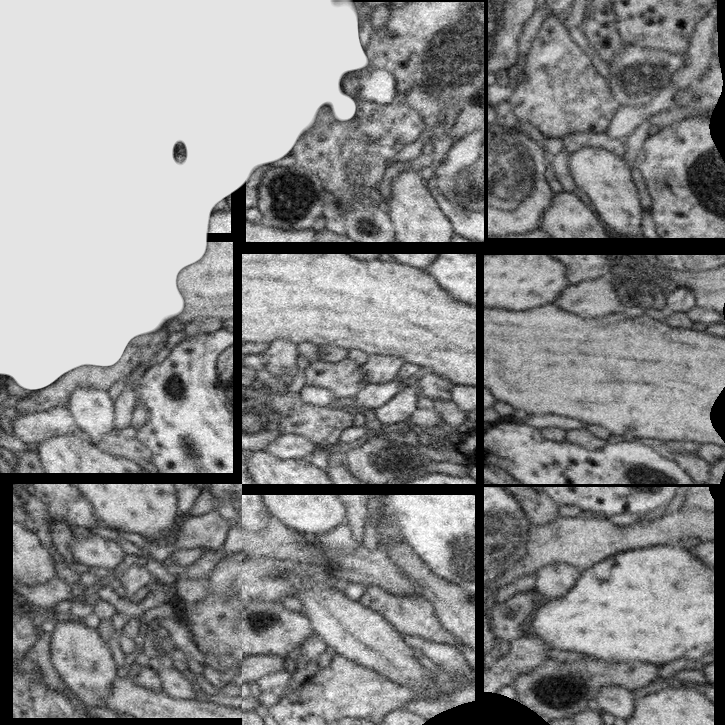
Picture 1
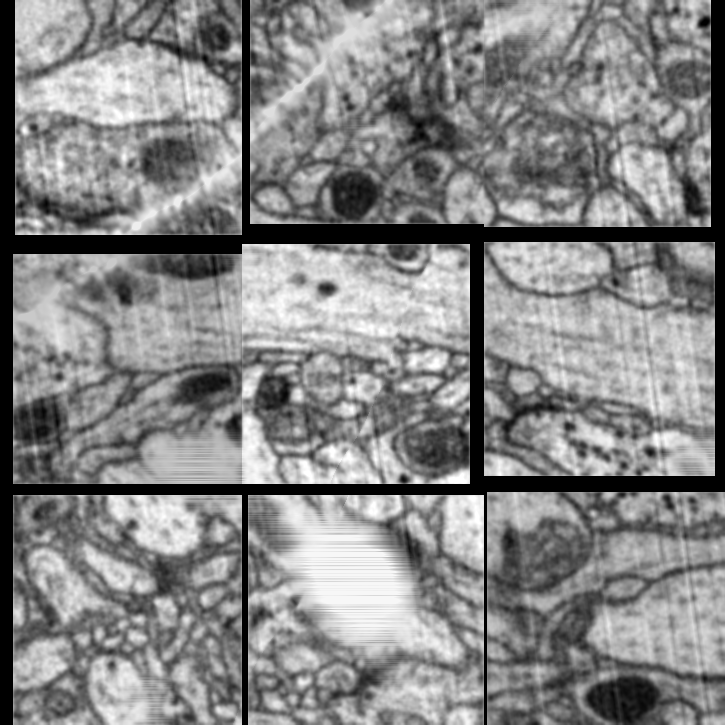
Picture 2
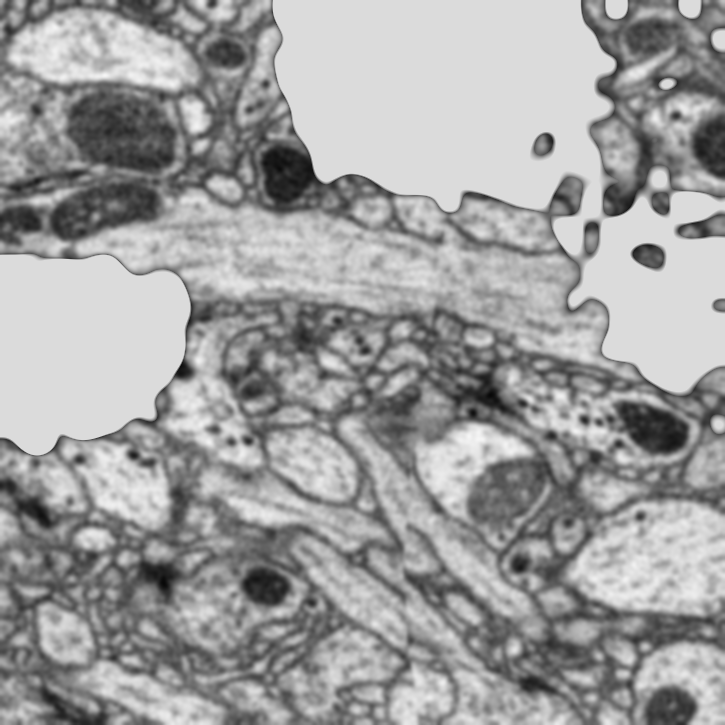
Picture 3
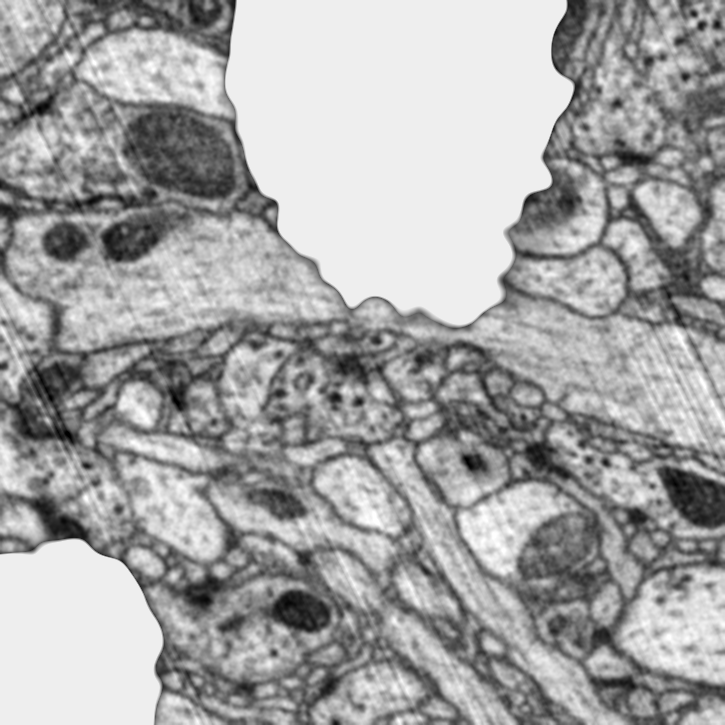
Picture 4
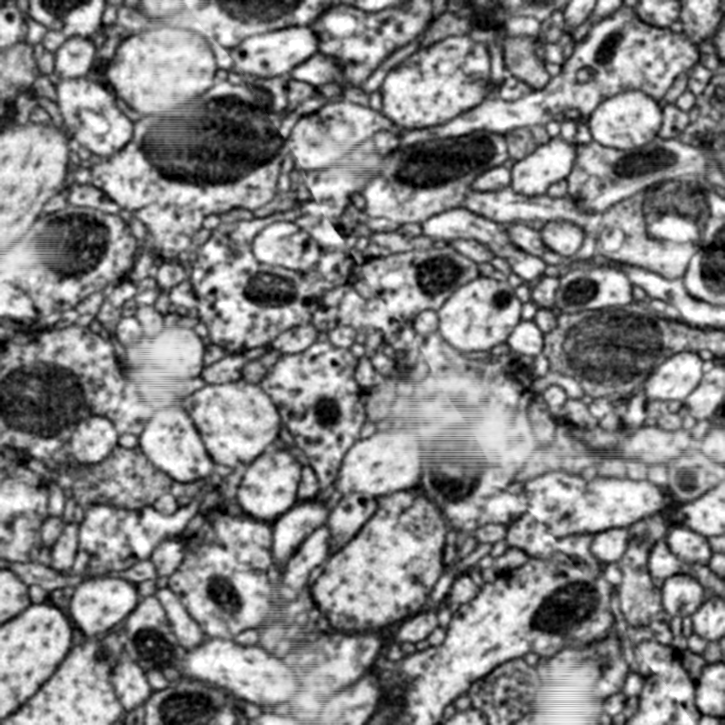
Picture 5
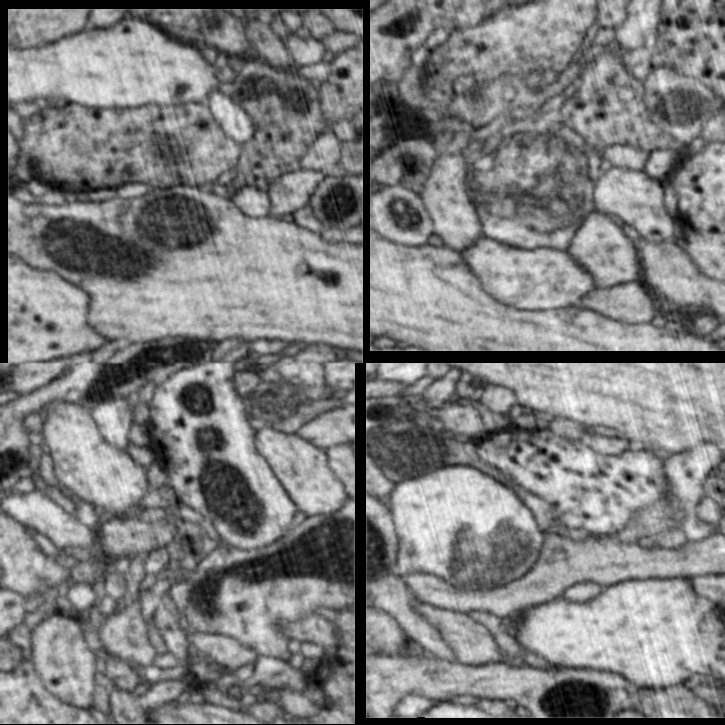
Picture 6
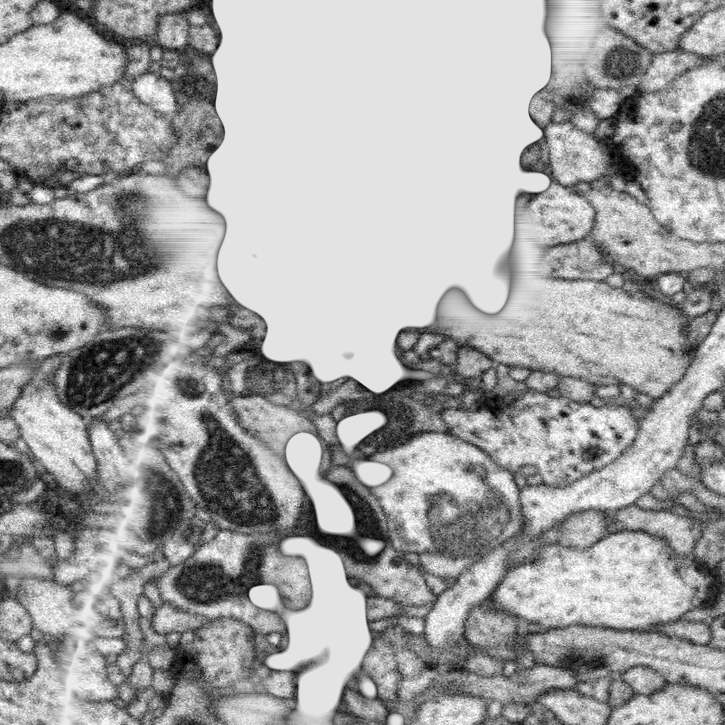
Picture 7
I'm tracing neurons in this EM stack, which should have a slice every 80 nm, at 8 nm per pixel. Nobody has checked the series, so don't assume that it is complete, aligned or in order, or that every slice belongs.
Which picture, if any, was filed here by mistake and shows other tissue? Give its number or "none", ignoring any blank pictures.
5

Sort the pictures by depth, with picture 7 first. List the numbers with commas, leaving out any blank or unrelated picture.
7, 6, 2, 1, 3, 4

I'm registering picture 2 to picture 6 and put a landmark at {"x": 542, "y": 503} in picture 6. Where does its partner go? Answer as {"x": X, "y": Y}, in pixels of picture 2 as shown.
{"x": 585, "y": 499}

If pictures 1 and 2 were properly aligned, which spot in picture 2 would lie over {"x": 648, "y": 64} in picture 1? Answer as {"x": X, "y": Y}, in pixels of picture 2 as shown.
{"x": 704, "y": 64}

